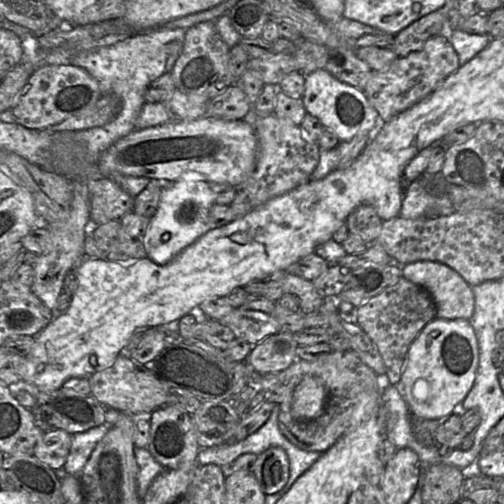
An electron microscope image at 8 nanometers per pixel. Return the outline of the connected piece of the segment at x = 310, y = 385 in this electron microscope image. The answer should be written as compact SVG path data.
M304 377L296 387L291 406L295 420L312 420L319 417L327 402L327 393L323 385L313 377Z

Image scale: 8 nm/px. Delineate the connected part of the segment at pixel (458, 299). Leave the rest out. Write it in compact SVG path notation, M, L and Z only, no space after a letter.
M416 261L400 265L401 276L425 289L432 297L436 318L471 320L475 310L472 287L452 268L434 261Z

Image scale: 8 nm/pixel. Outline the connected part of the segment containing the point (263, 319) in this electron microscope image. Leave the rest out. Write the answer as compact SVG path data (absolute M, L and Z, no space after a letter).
M245 307L235 308L218 322L252 346L281 331L280 323L271 314Z

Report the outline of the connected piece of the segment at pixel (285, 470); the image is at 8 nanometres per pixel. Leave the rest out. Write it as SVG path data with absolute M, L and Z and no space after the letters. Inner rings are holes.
M274 446L257 455L254 476L265 495L279 492L289 477L289 459L285 450Z

